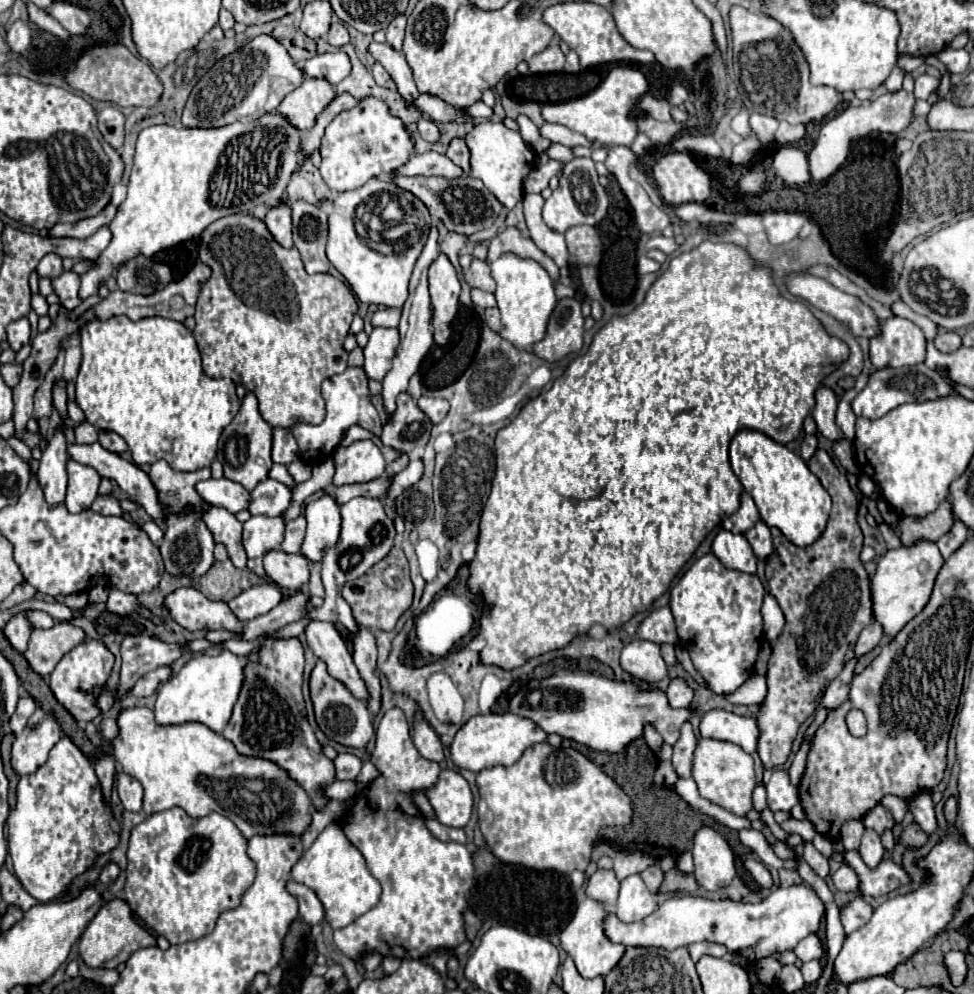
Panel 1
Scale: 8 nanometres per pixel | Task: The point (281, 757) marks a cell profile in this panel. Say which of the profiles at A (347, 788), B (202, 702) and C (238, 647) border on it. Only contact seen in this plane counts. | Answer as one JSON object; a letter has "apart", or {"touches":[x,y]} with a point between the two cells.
{"A":{"touches":[325,787]},"B":{"touches":[238,694]},"C":{"touches":[260,648]}}

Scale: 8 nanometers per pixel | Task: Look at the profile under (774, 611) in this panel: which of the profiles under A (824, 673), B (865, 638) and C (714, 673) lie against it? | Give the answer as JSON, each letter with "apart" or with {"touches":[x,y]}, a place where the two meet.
{"A":{"touches":[783,615]},"B":"apart","C":{"touches":[762,616]}}

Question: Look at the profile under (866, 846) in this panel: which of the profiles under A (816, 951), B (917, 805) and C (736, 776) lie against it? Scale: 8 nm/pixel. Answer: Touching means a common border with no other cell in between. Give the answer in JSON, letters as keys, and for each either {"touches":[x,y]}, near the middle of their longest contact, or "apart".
{"A":"apart","B":"apart","C":"apart"}

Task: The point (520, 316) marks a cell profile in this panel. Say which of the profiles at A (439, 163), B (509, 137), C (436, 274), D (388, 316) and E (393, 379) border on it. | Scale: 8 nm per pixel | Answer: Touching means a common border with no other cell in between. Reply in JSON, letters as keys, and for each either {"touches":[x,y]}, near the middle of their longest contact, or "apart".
{"A":"apart","B":"apart","C":"apart","D":"apart","E":"apart"}

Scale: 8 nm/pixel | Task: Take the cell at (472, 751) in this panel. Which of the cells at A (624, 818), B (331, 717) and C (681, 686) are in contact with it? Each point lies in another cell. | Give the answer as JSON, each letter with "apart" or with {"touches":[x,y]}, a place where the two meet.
{"A":{"touches":[514,762]},"B":"apart","C":"apart"}

